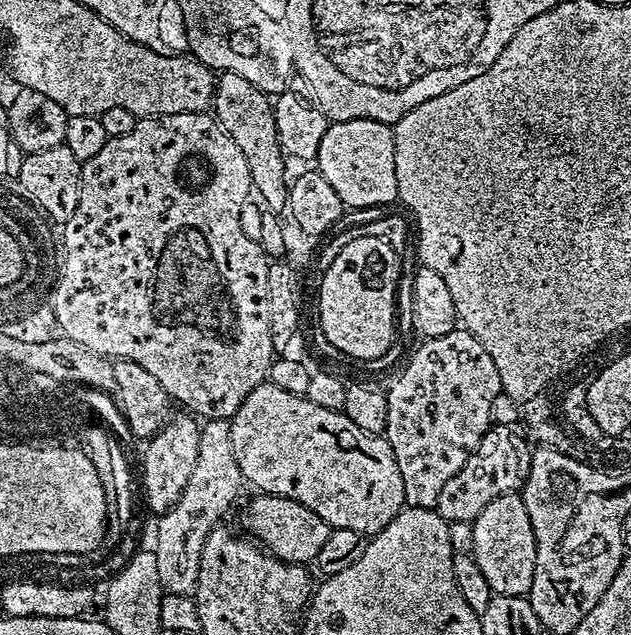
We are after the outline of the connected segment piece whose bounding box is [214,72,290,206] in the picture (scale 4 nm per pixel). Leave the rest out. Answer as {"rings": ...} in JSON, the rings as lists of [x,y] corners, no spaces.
{"rings":[[[233,72],[223,73],[216,83],[214,115],[220,125],[238,142],[238,146],[248,159],[252,171],[252,183],[257,193],[261,192],[269,205],[284,204],[290,191],[289,181],[284,181],[284,160],[286,153],[276,129],[276,110],[270,103],[269,93],[258,86],[246,82]]]}

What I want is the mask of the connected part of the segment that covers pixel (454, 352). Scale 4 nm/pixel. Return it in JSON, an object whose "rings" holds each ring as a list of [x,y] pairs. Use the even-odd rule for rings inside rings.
{"rings":[[[458,326],[450,334],[442,334],[438,338],[427,338],[420,343],[424,344],[418,345],[413,350],[412,357],[405,362],[404,369],[396,376],[396,381],[390,386],[387,385],[388,409],[386,410],[386,430],[382,435],[387,440],[390,450],[394,450],[394,458],[398,462],[398,474],[402,474],[405,505],[410,508],[435,509],[438,502],[438,494],[442,494],[442,486],[446,486],[446,482],[450,482],[450,478],[454,478],[454,474],[458,474],[458,470],[462,470],[466,458],[470,458],[470,454],[476,449],[478,442],[482,442],[486,430],[492,427],[494,423],[492,407],[495,406],[496,399],[501,399],[502,389],[500,387],[498,366],[494,364],[494,358],[490,356],[486,350],[486,346],[482,346],[482,342],[478,342],[478,338],[473,332]]]}

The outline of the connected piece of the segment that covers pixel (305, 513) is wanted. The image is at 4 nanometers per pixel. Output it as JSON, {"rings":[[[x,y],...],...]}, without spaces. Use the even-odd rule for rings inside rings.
{"rings":[[[256,494],[256,497],[249,502],[248,528],[247,531],[265,549],[268,549],[273,555],[290,560],[295,564],[304,564],[309,562],[308,560],[315,561],[319,550],[325,545],[333,531],[314,510],[302,506],[302,502],[294,502],[290,498],[267,494]]]}

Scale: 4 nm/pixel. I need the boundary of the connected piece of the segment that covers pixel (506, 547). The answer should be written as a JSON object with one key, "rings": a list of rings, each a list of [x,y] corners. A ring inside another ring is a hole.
{"rings":[[[507,492],[494,498],[494,502],[490,502],[490,506],[486,506],[486,510],[472,521],[472,529],[472,557],[478,562],[478,570],[482,570],[486,582],[490,582],[493,593],[497,596],[527,596],[534,582],[536,539],[523,495]]]}

